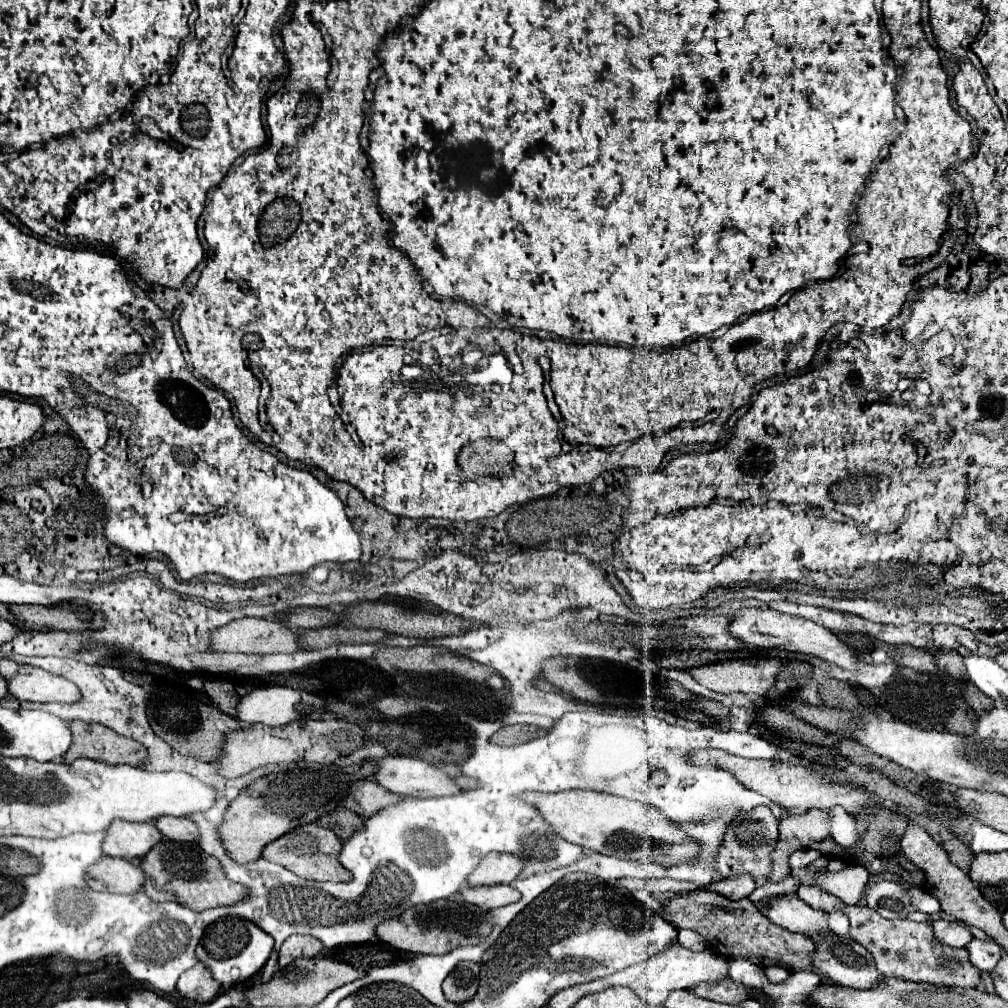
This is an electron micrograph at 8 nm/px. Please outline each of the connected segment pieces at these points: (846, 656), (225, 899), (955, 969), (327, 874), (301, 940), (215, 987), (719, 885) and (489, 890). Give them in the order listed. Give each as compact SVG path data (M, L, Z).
M744 608L740 610L728 626L728 632L752 646L758 648L780 648L780 650L788 650L788 652L800 652L800 654L810 654L816 658L822 658L826 662L838 664L842 668L854 668L856 666L856 654L842 642L838 640L836 634L832 634L828 628L806 620L802 616L792 616L792 614L782 614L776 610L758 610L758 608Z
M162 840L148 852L148 856L140 860L140 868L144 870L146 876L142 890L154 902L174 900L192 910L206 910L214 906L234 904L240 896L244 896L244 886L232 880L228 882L228 878L220 868L220 862L214 856L204 854L200 846L194 842L182 844L182 842Z
M800 886L796 892L802 900L806 900L812 908L830 912L842 910L850 918L850 934L872 952L876 968L882 976L894 976L910 982L928 982L928 984L944 984L944 986L960 986L960 988L976 988L980 982L980 970L970 964L966 948L944 946L934 938L934 928L928 922L912 922L908 918L886 920L878 912L872 912L868 906L844 906L832 894L816 888L816 886Z
M302 824L290 832L286 832L284 836L280 836L280 840L274 840L268 846L264 846L262 858L276 862L276 864L288 868L290 872L294 872L302 878L308 878L308 880L348 882L348 880L352 880L352 874L346 868L342 868L340 862L336 860L338 852L340 852L340 840L330 828L322 828L316 824Z
M290 936L280 948L280 968L288 966L296 958L314 958L322 950L322 942L312 936Z
M198 962L194 968L186 970L178 978L178 992L194 1002L210 1002L220 992L220 982L212 978L212 972L206 968L206 964Z
M736 874L732 878L724 878L720 882L712 882L708 884L708 888L712 888L714 892L722 892L722 896L732 896L734 900L746 898L754 892L756 888L756 880L748 874Z
M464 884L460 888L460 898L468 904L490 910L490 908L500 908L516 902L520 894L506 884L492 884L492 886L478 886L478 888L470 888L468 884Z

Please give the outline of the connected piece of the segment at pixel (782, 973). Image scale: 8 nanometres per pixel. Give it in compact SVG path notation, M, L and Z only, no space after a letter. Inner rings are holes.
M770 966L764 972L766 972L766 976L768 976L770 982L784 982L790 976L790 972L786 968L780 968L780 966Z

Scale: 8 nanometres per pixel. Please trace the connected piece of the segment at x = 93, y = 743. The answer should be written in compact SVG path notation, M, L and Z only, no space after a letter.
M72 720L68 728L72 732L72 746L64 754L64 762L68 764L76 758L90 758L108 764L140 766L146 760L146 748L140 742L124 738L102 724Z

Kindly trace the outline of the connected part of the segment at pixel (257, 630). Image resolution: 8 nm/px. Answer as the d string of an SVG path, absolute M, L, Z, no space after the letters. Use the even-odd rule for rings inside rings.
M240 618L216 628L210 636L210 646L216 652L242 652L242 654L274 654L296 652L296 634L278 620L266 618Z

